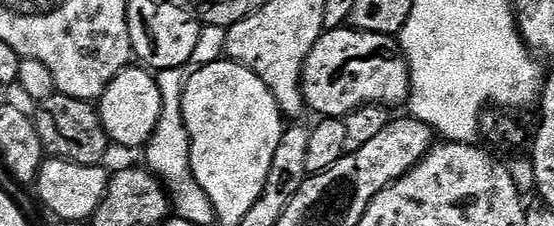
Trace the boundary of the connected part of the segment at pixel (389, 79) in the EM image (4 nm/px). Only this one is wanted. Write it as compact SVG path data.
M341 28L338 30L325 30L320 39L314 44L310 56L304 61L304 74L300 77L300 90L304 94L304 101L309 111L313 110L316 116L325 118L343 118L345 114L352 110L357 110L370 104L378 104L389 108L403 107L407 103L410 93L410 83L408 81L408 62L404 59L404 51L400 49L400 43L391 34L375 34L374 32L362 32L351 28Z

